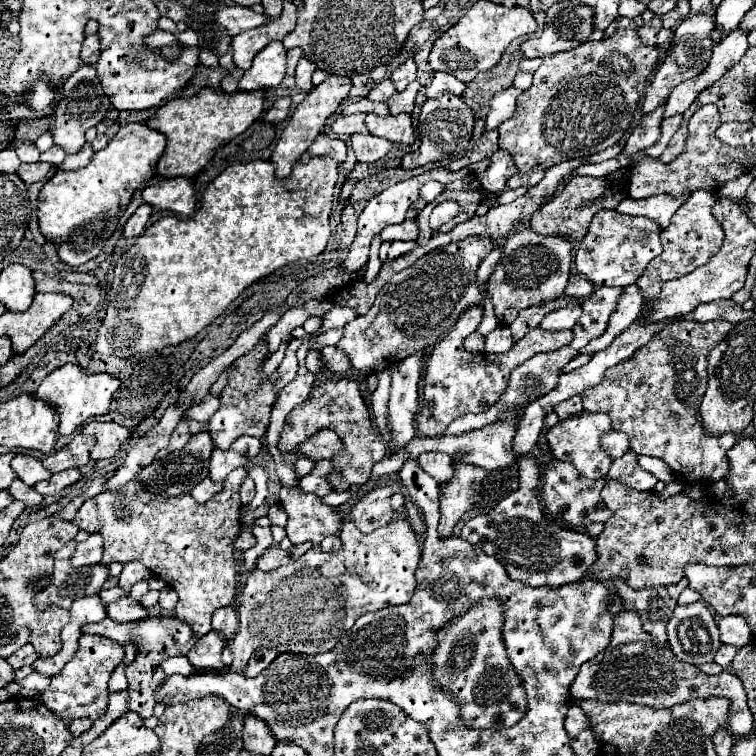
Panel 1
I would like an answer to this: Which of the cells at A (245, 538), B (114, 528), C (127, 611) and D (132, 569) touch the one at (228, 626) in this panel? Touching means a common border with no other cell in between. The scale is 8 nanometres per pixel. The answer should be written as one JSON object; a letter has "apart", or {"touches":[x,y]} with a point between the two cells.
{"A":"apart","B":{"touches":[214,612]},"C":"apart","D":"apart"}

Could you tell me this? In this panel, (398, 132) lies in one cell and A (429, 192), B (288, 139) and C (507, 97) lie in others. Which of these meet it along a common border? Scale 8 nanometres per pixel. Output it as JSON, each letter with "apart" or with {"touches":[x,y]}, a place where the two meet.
{"A":"apart","B":"apart","C":"apart"}

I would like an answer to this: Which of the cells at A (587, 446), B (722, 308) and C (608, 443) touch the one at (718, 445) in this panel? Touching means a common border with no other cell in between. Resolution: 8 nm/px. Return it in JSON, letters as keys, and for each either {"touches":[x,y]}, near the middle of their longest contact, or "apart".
{"A":{"touches":[601,412]},"B":{"touches":[710,320]},"C":{"touches":[625,434]}}

